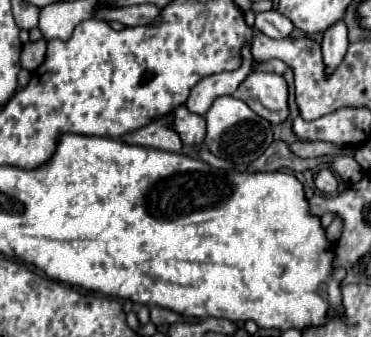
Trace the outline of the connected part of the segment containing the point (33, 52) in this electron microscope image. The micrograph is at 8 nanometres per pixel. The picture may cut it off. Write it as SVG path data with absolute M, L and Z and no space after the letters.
M43 39L37 41L37 43L27 41L27 43L23 45L23 51L21 51L21 67L27 69L27 71L37 69L37 67L41 65L43 57L45 57L45 45L47 45L47 43L45 43Z

